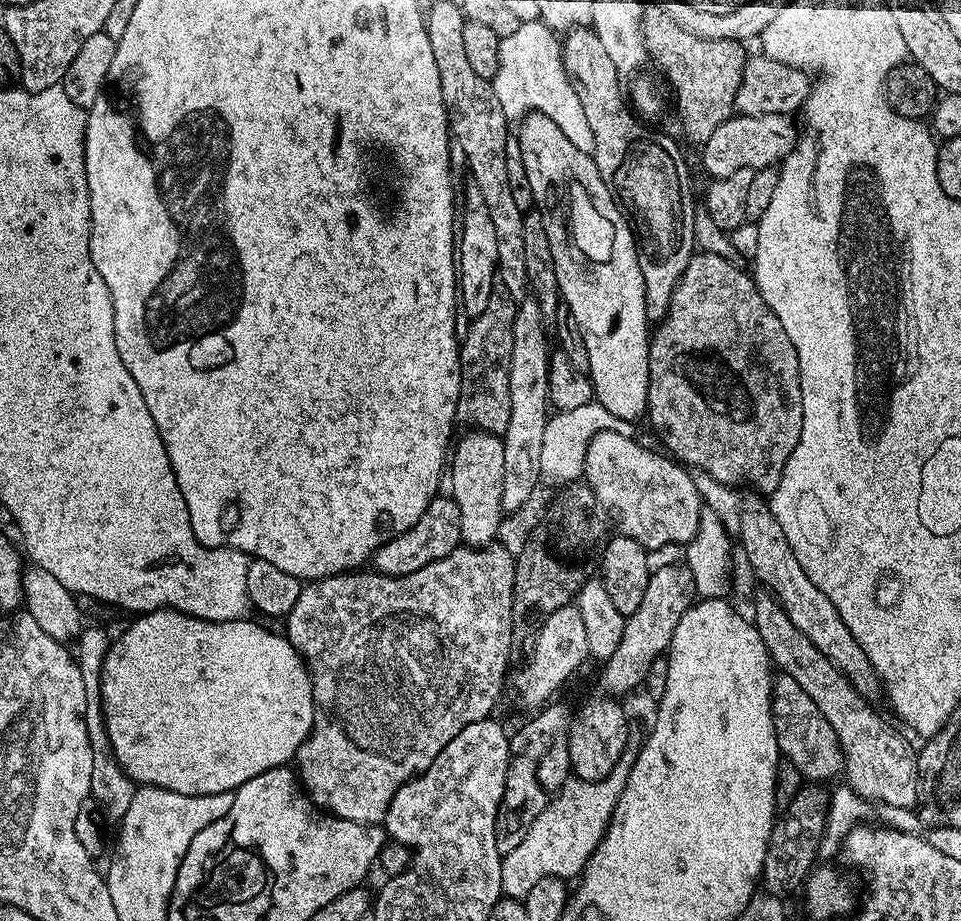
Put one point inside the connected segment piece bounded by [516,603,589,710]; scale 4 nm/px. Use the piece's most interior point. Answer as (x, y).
(559, 648)

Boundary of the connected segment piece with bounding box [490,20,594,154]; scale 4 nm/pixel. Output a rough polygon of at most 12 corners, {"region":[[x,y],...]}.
{"region":[[543,21],[501,37],[490,83],[508,121],[541,112],[578,150],[590,122]]}

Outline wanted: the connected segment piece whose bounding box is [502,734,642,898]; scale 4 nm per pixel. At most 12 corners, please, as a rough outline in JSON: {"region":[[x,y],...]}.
{"region":[[629,735],[604,780],[569,778],[502,857],[502,892],[579,877],[640,752]]}

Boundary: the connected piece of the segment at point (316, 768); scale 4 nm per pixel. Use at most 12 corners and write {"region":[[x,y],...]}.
{"region":[[515,555],[301,587],[317,808],[379,825],[487,720]]}

